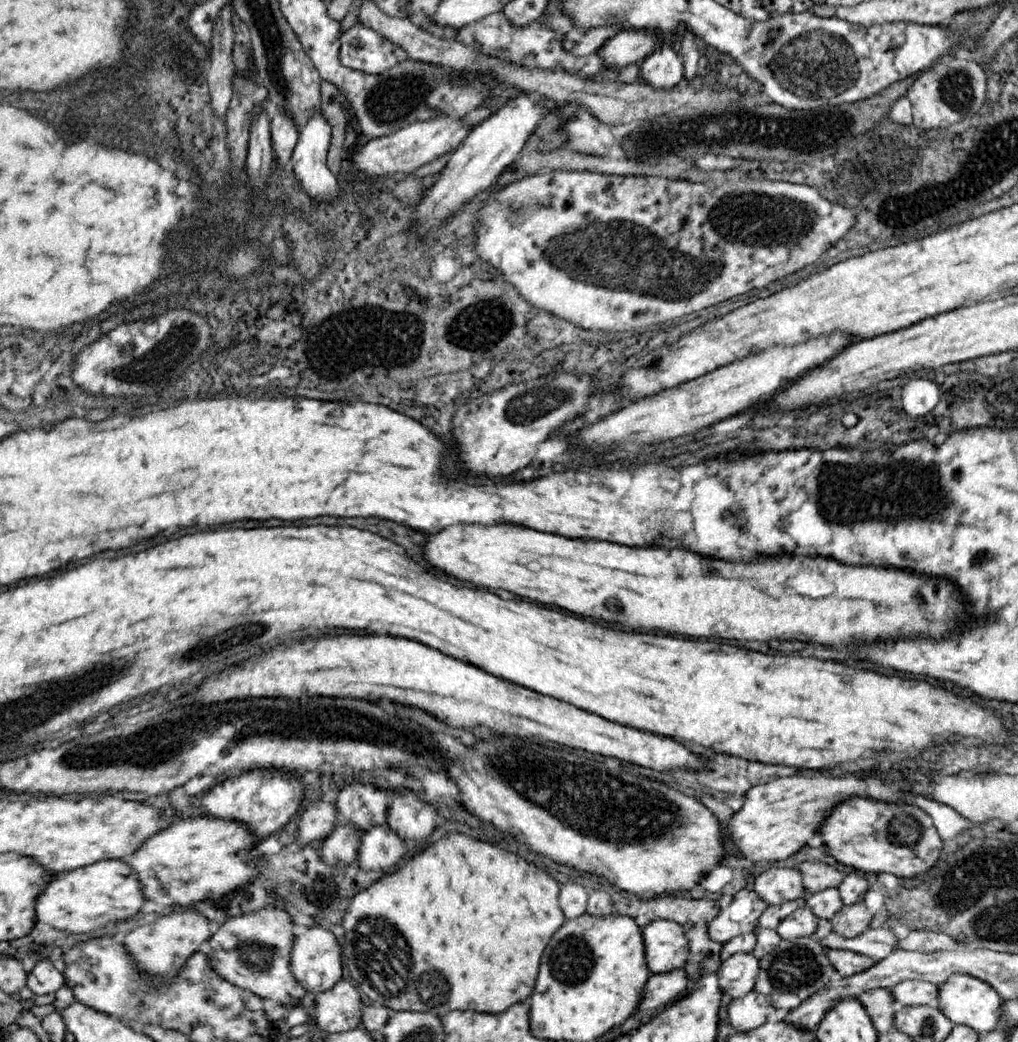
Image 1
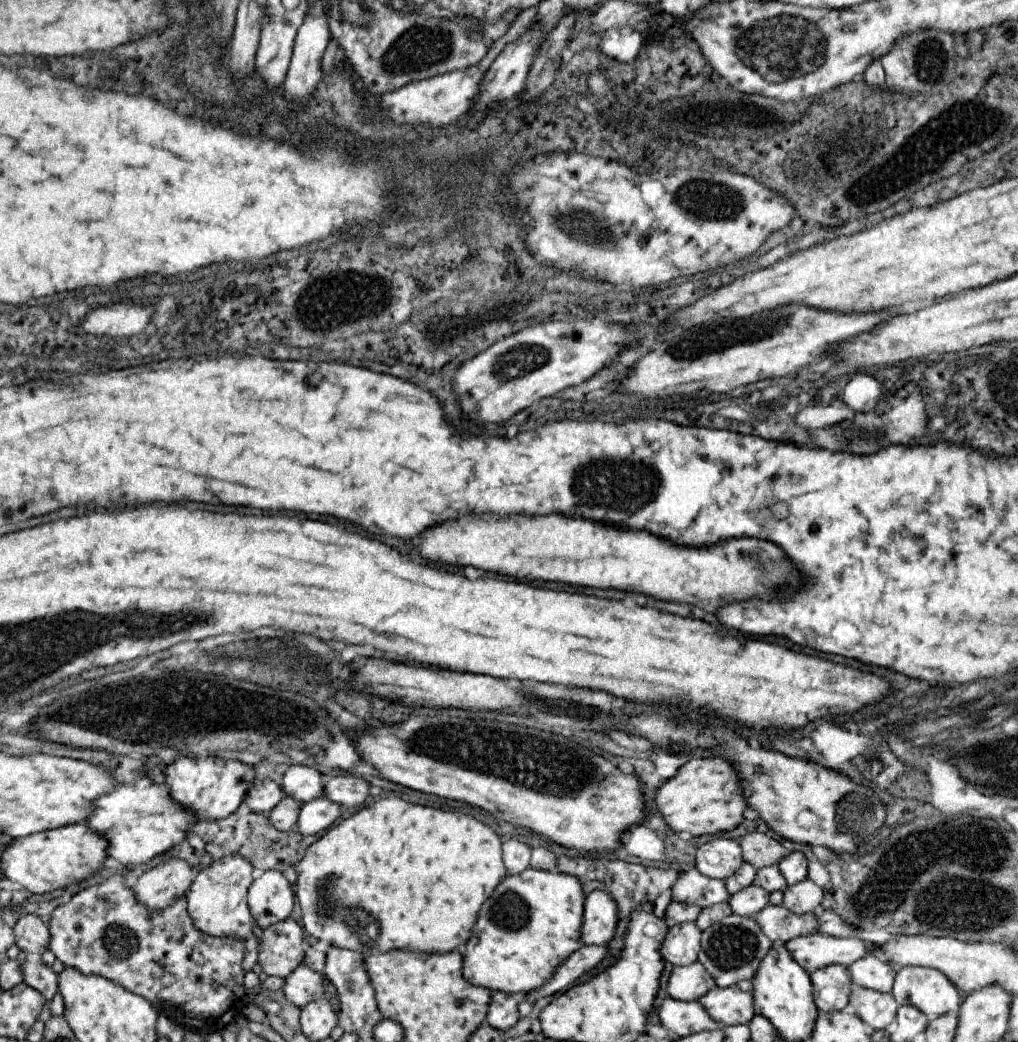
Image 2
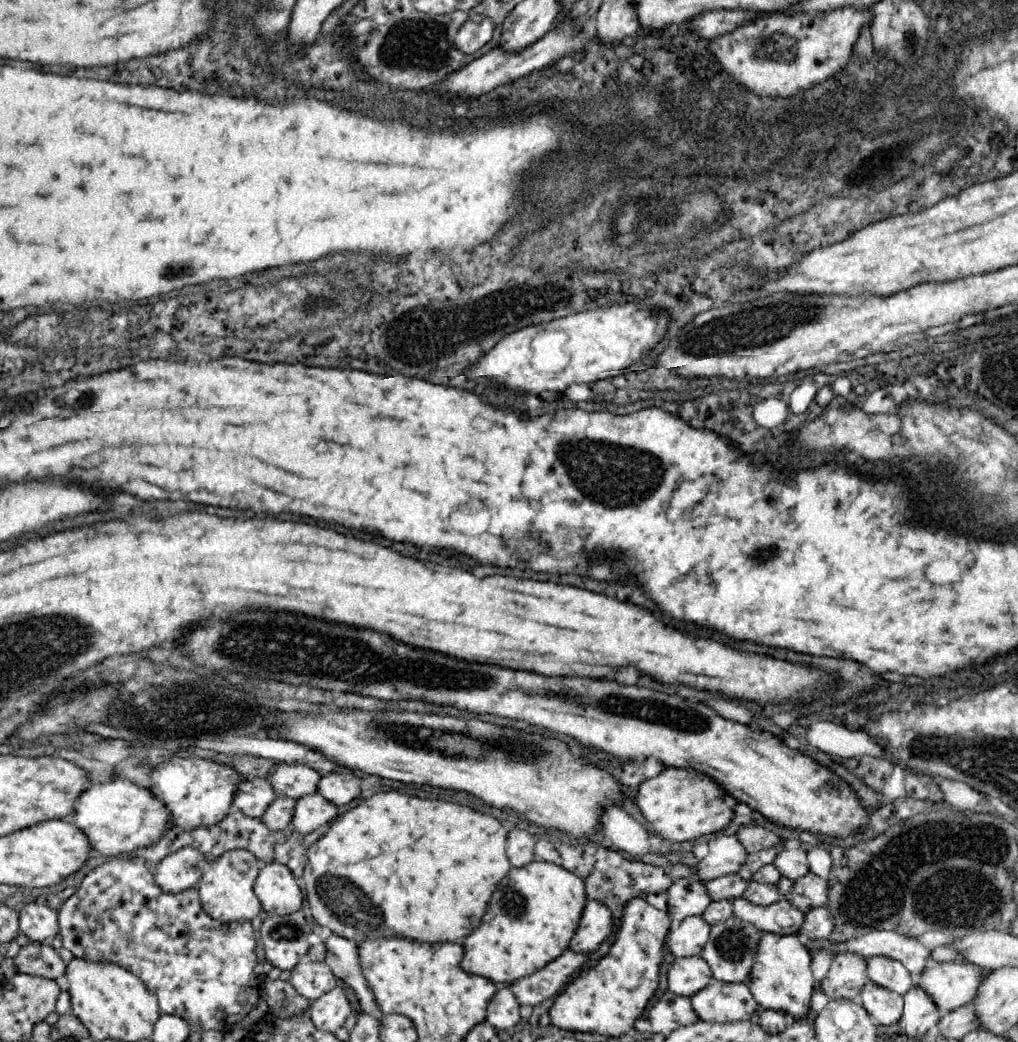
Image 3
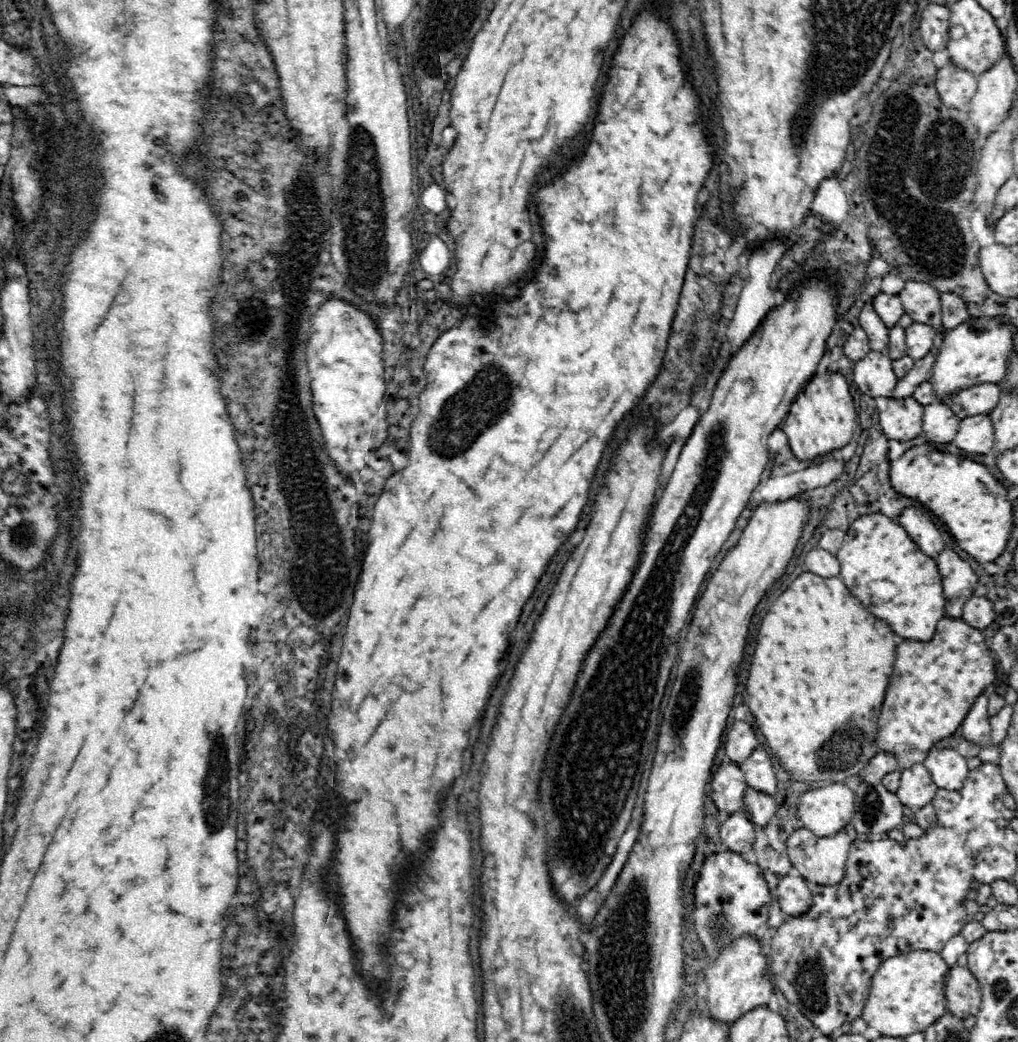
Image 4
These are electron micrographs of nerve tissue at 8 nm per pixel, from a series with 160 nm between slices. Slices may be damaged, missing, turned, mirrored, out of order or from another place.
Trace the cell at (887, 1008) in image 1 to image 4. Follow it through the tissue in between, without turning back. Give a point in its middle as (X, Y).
(1002, 270)

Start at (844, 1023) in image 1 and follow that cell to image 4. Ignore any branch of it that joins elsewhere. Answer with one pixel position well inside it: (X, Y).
(976, 352)

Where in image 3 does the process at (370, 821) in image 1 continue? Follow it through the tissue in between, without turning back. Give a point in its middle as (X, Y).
(294, 781)

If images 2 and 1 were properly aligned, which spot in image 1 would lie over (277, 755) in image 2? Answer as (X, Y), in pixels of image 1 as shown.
(311, 773)

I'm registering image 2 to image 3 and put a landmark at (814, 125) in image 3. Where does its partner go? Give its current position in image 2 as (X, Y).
(824, 124)

